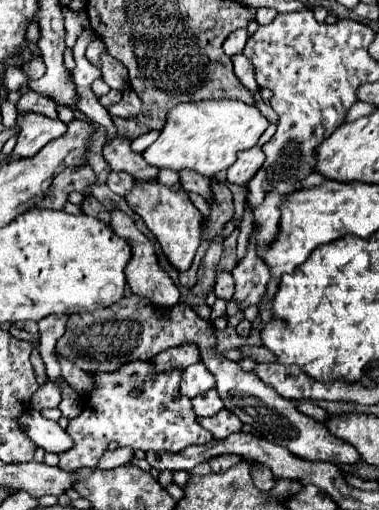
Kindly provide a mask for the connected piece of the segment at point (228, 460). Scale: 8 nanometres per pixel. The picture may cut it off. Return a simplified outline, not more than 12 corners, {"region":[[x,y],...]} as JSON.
{"region":[[222,454],[208,464],[212,472],[224,472],[244,458]]}

